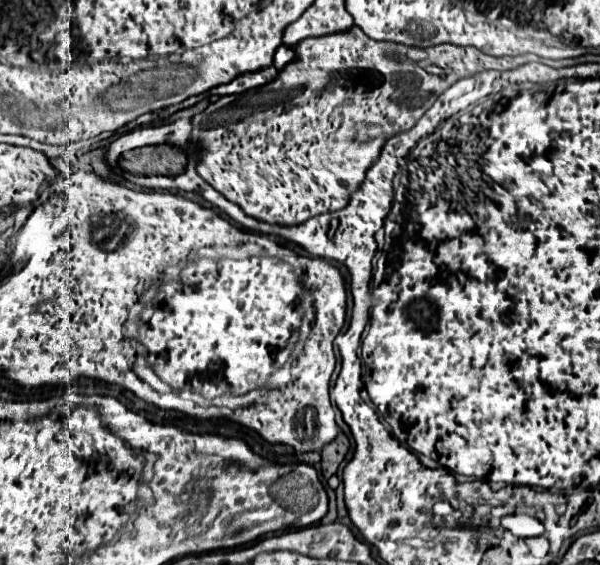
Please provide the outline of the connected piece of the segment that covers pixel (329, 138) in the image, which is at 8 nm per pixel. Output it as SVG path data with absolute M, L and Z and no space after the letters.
M353 25L349 31L341 31L341 33L333 33L333 35L321 35L321 37L313 37L313 39L305 39L303 43L297 45L297 59L293 59L293 63L287 63L287 67L267 85L249 89L247 93L237 93L237 95L225 95L219 101L211 103L205 111L197 113L191 117L191 145L197 149L197 161L195 161L195 171L197 175L209 183L215 191L219 191L225 199L229 199L231 203L237 203L245 215L253 217L253 219L261 219L263 223L281 223L281 225L295 225L295 223L305 223L305 219L311 219L315 215L321 213L331 213L331 211L339 211L341 207L345 207L349 203L349 195L353 195L353 191L357 191L357 187L361 187L367 169L379 159L381 155L381 147L395 135L401 131L409 131L419 119L421 115L433 105L431 99L439 97L443 91L447 91L455 81L475 75L479 71L485 69L497 69L497 71L505 71L505 69L515 69L523 63L542 61L539 55L502 55L501 57L491 57L485 55L473 47L453 47L451 43L443 43L437 47L429 47L423 49L425 57L423 59L411 59L407 55L409 47L399 45L399 43L389 43L389 41L373 41L369 37L365 37L365 33Z

